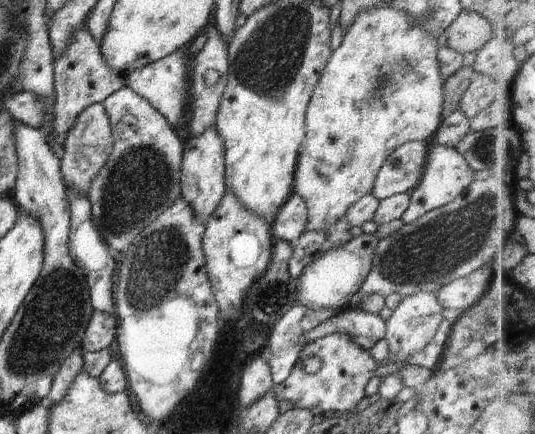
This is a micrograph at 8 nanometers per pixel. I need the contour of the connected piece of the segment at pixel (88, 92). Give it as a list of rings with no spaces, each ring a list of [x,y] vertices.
[[[86,26],[78,28],[70,44],[62,50],[60,56],[56,56],[54,66],[54,89],[56,90],[56,102],[54,102],[54,120],[52,120],[52,132],[46,133],[46,141],[54,152],[62,151],[65,137],[70,128],[74,126],[74,120],[78,118],[84,108],[95,103],[102,103],[114,92],[125,88],[122,75],[114,72],[102,58],[99,45],[94,42],[88,33]]]

